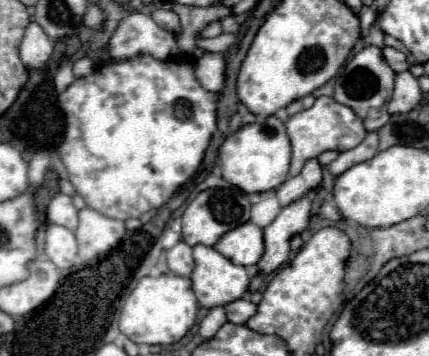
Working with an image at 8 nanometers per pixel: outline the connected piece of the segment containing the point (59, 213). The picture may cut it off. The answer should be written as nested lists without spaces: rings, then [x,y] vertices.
[[[57,193],[49,207],[47,207],[47,221],[49,223],[57,223],[57,225],[63,225],[67,229],[77,229],[79,225],[79,219],[77,219],[77,209],[73,207],[73,201],[69,195],[63,195],[63,193]]]

